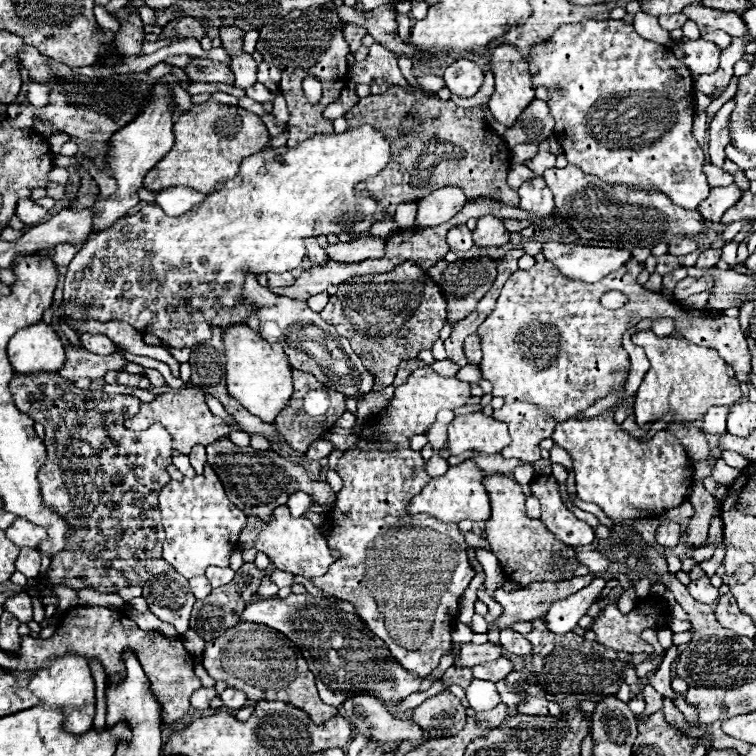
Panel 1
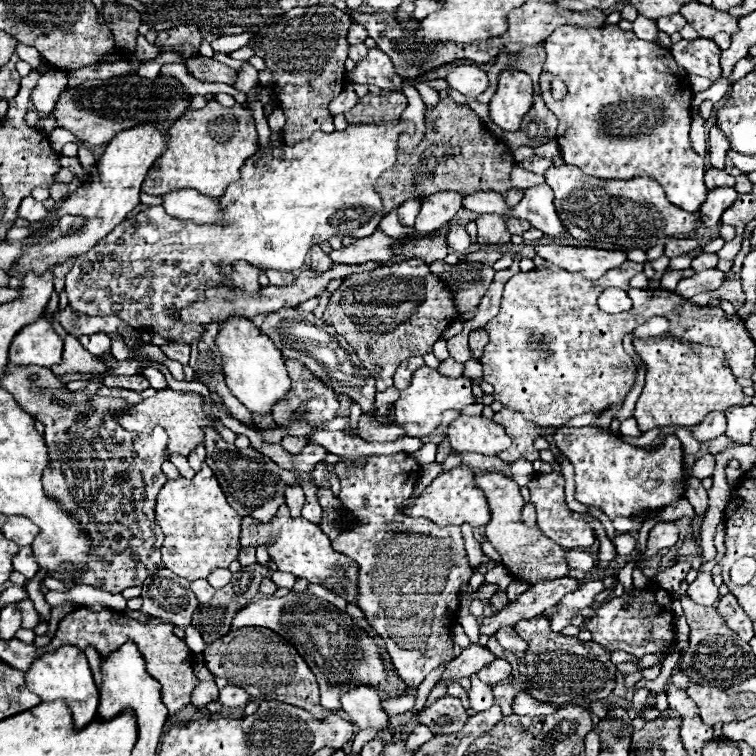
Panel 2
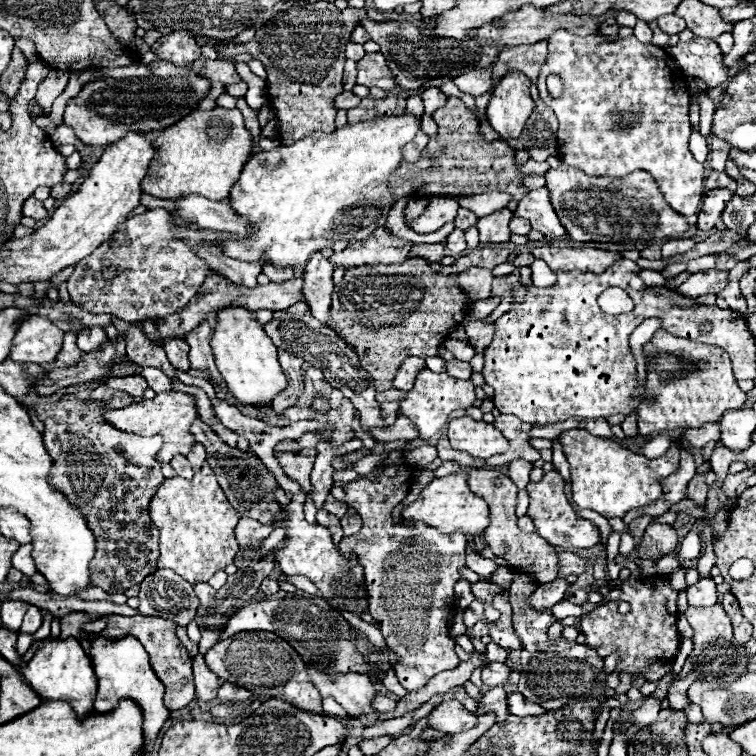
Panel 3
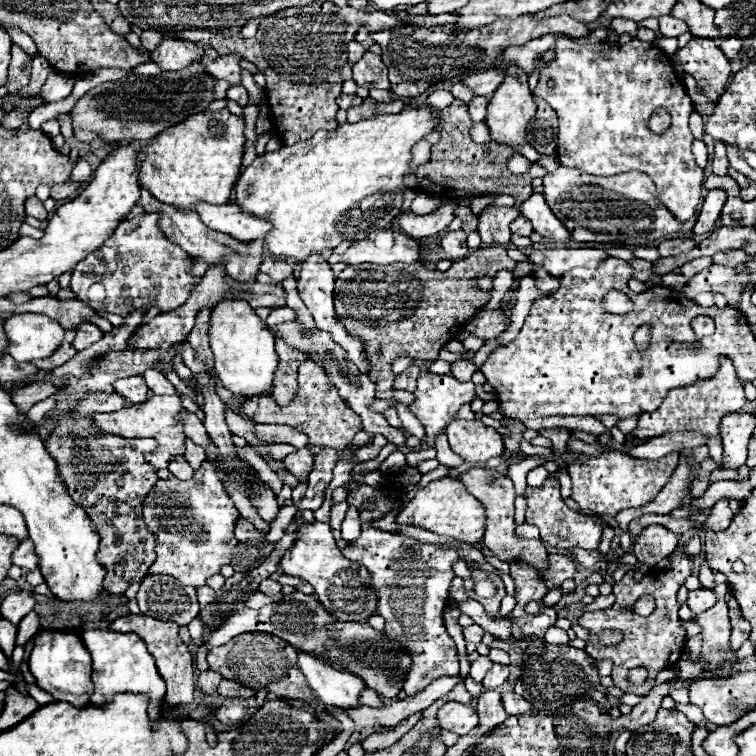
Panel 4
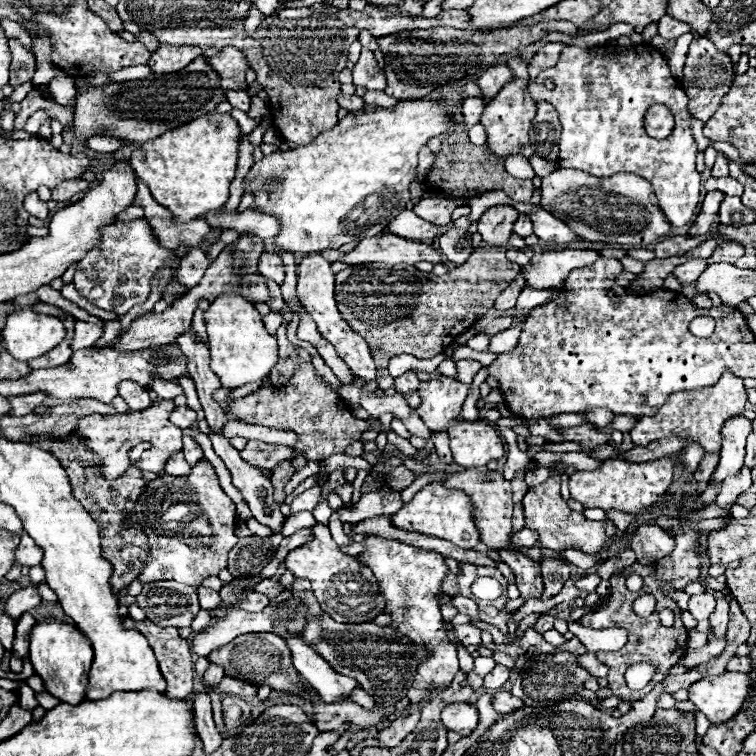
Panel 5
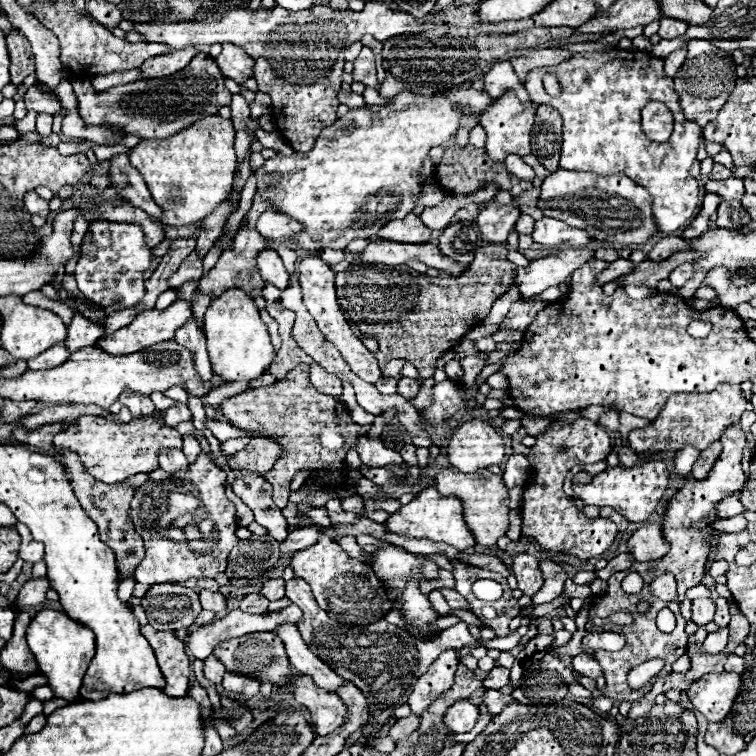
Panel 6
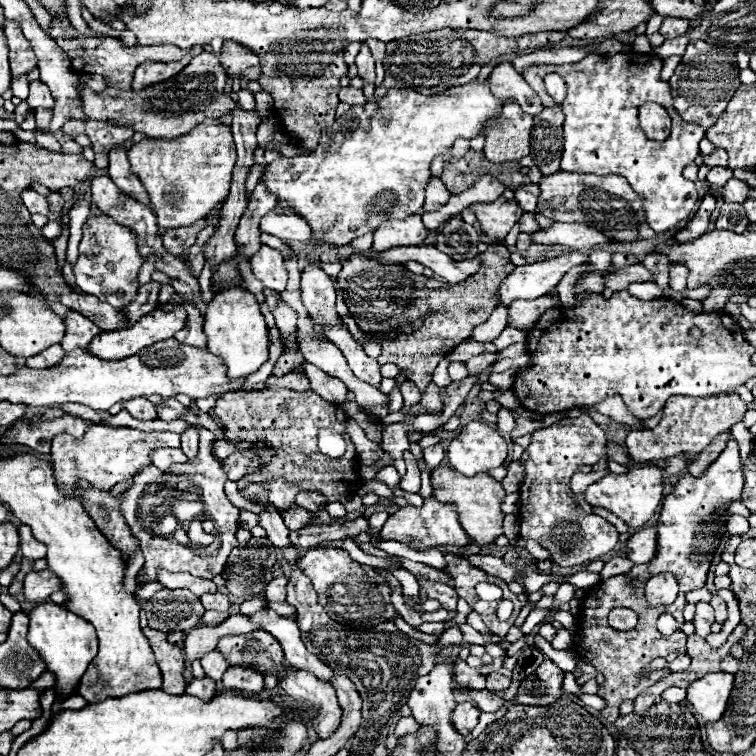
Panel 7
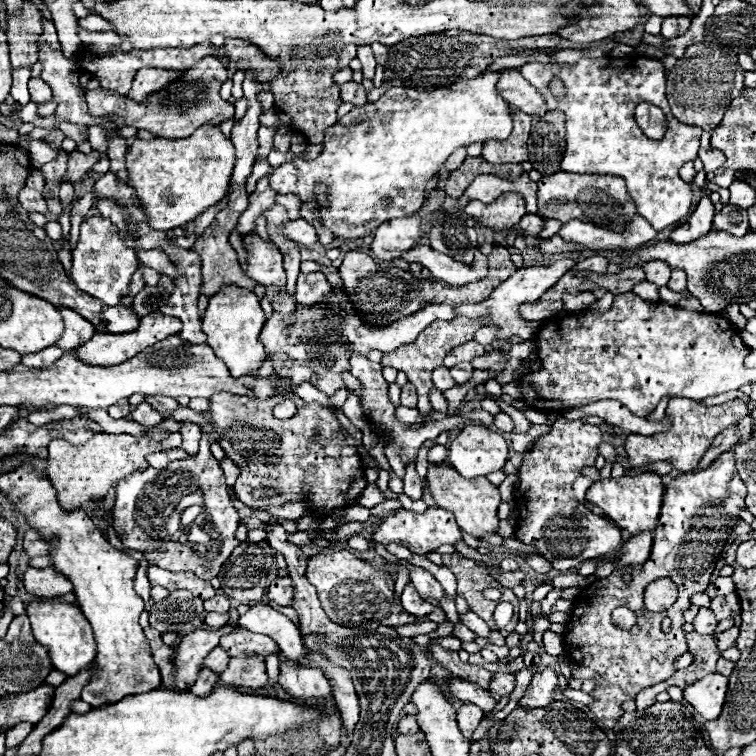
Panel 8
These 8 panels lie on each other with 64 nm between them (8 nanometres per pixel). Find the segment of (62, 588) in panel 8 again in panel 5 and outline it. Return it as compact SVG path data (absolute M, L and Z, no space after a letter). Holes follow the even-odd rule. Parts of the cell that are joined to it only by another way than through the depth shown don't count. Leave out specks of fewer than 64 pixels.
M30 584L18 592L14 592L6 604L4 604L4 612L10 614L14 620L18 620L18 616L22 616L24 612L28 612L30 608L36 608L42 602L40 594L38 594L38 586Z

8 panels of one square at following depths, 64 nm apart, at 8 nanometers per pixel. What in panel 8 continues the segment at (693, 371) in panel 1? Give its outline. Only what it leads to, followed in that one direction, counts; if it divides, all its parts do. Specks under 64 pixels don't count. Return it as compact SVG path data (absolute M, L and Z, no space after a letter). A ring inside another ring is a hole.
M670 398L666 414L672 420L670 432L658 434L658 436L640 436L640 434L630 434L626 438L626 452L628 452L628 462L630 466L644 466L650 462L670 462L672 468L678 472L694 472L698 468L698 462L702 460L706 448L714 442L714 438L728 426L738 424L744 416L748 416L748 406L736 398L720 406L704 406L694 400L686 398Z

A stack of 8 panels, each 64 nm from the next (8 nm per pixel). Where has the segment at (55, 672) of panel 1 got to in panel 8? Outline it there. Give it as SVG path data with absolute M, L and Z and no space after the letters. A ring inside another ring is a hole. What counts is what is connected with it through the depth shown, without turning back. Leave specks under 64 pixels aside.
M32 598L26 606L26 616L30 618L36 642L50 648L50 660L56 670L64 672L66 676L74 676L96 658L92 628L78 606L60 602L58 598Z

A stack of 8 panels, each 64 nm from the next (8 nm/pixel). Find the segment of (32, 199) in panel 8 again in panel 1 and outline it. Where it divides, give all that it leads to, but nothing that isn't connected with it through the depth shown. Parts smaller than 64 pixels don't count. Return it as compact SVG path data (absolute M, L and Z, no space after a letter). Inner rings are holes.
M30 198L20 200L18 206L16 206L16 216L18 216L24 224L38 224L38 222L42 222L42 220L46 218L46 214L48 214L48 210L42 208L42 206L38 206L38 204L36 204L34 200L30 200Z

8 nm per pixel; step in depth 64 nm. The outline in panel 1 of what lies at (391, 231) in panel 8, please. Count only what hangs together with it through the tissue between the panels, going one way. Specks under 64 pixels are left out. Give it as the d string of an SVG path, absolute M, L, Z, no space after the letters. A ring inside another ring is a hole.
M440 188L430 196L418 200L418 216L416 228L434 228L450 218L454 218L462 206L466 204L466 196L460 188Z

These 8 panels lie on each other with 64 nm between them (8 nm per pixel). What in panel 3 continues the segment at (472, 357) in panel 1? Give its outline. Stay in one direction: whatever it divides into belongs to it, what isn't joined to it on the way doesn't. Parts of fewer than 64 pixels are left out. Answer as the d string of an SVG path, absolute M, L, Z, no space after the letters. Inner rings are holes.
M472 320L464 328L466 328L466 334L468 334L470 342L474 344L476 352L484 352L496 332L494 322L484 322L484 320Z

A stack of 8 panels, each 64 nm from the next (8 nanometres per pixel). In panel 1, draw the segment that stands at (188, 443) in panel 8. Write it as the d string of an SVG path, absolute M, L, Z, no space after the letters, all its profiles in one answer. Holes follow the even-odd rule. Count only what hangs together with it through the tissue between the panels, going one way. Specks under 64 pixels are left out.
M194 446L194 448L192 448L192 452L190 452L190 464L194 466L196 472L202 472L202 470L204 470L204 464L206 464L204 446Z

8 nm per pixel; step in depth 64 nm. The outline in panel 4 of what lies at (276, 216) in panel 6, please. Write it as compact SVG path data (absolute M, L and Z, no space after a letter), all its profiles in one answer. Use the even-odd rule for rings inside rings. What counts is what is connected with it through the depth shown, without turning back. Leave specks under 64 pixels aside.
M198 204L196 212L200 214L202 222L216 230L230 234L238 240L262 240L270 230L272 222L258 218L250 212L242 212L240 206L236 204L222 204L222 206L212 206L212 204Z

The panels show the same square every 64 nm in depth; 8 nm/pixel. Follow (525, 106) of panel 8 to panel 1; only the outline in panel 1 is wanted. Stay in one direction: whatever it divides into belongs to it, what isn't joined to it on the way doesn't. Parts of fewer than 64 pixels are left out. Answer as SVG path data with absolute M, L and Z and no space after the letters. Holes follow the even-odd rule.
M458 60L444 70L444 82L458 96L470 98L480 90L484 82L484 70L476 62Z

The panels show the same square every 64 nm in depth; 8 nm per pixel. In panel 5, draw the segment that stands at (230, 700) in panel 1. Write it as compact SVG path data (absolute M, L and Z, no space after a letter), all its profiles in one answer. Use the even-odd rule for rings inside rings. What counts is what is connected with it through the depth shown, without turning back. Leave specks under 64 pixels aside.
M224 676L224 680L218 684L218 692L238 696L238 698L252 698L252 696L256 696L258 688L254 684L246 684L244 680Z

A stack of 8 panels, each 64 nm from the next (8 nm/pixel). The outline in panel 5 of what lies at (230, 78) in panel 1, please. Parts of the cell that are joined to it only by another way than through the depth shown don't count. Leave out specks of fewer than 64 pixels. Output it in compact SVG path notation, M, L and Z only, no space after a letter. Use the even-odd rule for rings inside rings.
M226 46L222 48L222 52L214 58L208 60L214 70L222 76L222 78L232 78L236 82L244 82L246 78L246 70L248 70L248 60L246 56L234 48L234 46Z

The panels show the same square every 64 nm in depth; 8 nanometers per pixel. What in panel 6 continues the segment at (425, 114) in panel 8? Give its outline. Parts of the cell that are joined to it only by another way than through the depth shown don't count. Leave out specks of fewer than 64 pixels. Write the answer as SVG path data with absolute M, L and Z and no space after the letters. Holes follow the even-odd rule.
M470 86L454 88L448 94L420 96L414 92L400 92L384 106L354 108L338 118L330 128L324 128L316 140L316 146L308 152L294 152L292 156L274 156L258 168L258 192L264 198L274 200L274 210L294 216L304 224L304 232L292 240L304 250L336 248L342 250L354 238L374 238L378 228L388 220L400 220L416 208L416 200L422 192L422 164L434 146L446 148L458 134L460 120L470 110L480 118L496 100L488 92L478 92Z

